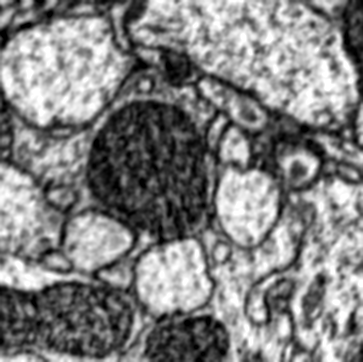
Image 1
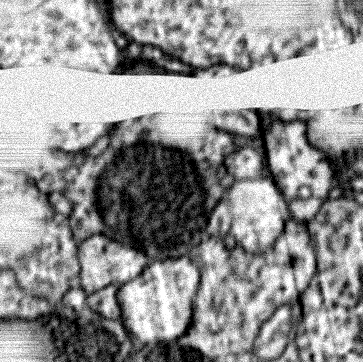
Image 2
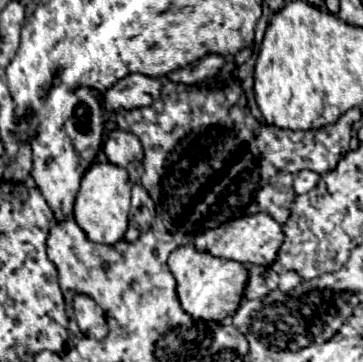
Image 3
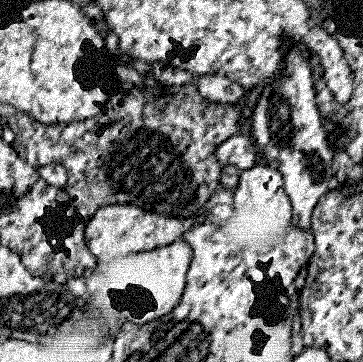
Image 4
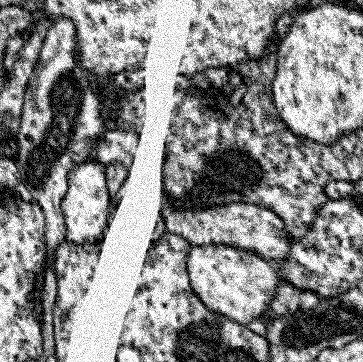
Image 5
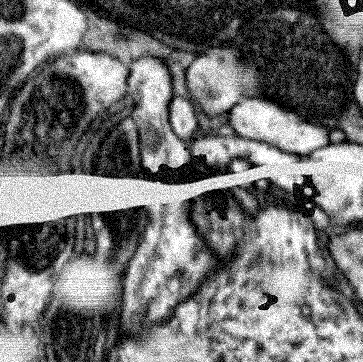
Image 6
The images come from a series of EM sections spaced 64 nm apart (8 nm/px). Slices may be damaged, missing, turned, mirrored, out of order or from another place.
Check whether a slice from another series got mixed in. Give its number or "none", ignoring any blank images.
6

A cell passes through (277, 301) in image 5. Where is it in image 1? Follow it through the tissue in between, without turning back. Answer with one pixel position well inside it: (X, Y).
(140, 154)

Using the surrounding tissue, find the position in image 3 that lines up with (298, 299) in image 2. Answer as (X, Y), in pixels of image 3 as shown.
(67, 281)

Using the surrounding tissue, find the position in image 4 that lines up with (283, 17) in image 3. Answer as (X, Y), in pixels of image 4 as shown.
(80, 18)

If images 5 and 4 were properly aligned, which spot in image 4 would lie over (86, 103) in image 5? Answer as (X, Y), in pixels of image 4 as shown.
(262, 108)

